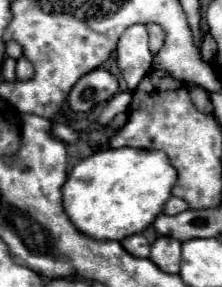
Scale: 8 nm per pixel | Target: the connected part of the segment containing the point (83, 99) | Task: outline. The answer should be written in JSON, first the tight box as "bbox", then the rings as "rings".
{"bbox":[68,69,118,111],"rings":[[[94,69],[84,75],[68,95],[68,105],[74,111],[88,111],[94,105],[108,101],[118,93],[118,77],[106,69]]]}

